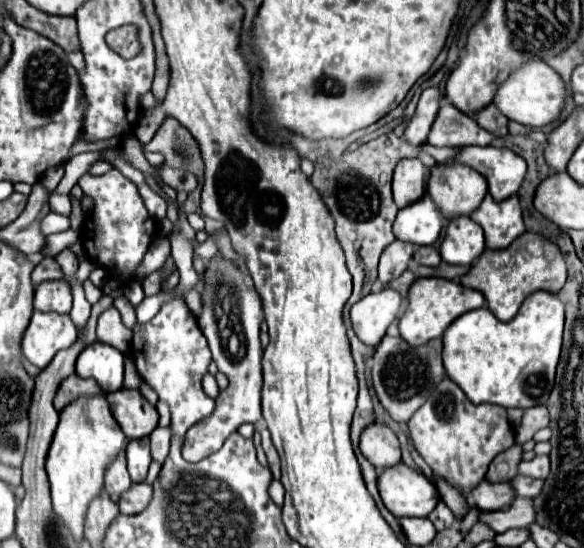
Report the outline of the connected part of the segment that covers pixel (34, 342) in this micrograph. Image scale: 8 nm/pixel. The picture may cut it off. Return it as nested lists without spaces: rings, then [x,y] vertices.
[[[34,311],[22,337],[22,353],[32,365],[44,369],[60,349],[68,349],[76,339],[78,329],[70,315]]]

